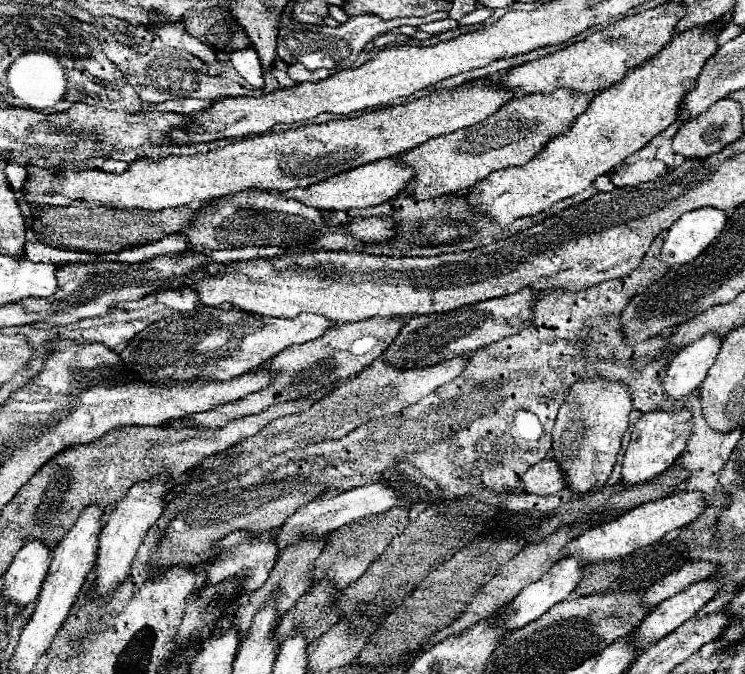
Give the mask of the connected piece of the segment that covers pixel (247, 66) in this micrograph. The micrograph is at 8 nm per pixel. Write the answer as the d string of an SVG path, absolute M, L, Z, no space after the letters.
M251 48L231 52L229 62L233 64L233 68L235 68L253 88L263 88L263 84L265 84L265 80L263 80L263 68L261 68L259 56L257 56Z

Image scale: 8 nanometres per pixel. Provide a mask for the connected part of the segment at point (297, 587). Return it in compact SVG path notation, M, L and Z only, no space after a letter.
M305 538L305 542L287 546L287 548L279 554L279 558L277 558L277 562L275 562L275 566L273 566L273 570L271 570L267 582L265 582L259 590L251 592L251 604L245 606L245 608L239 608L239 606L237 606L237 618L233 618L233 624L239 628L241 640L247 636L255 612L261 608L261 604L265 602L265 598L271 596L277 588L281 588L281 590L279 590L281 596L277 598L277 610L279 610L281 616L297 602L297 598L301 598L301 594L305 594L305 590L309 590L309 586L311 586L309 582L313 580L313 578L311 578L311 570L313 570L313 566L315 566L317 556L319 556L321 550L325 548L325 542L327 542L327 538Z

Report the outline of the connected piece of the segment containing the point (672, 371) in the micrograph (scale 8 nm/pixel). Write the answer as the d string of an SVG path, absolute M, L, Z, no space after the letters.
M709 332L697 342L691 342L683 350L679 350L669 364L667 378L663 380L665 394L671 396L673 400L679 400L689 392L697 390L705 380L707 370L713 366L721 342L723 342L721 334Z

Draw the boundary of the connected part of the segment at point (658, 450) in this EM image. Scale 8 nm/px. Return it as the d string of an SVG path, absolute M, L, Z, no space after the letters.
M689 408L681 410L653 410L649 414L643 414L631 432L629 448L623 456L623 482L627 486L643 484L657 474L665 472L685 450L689 436L693 434L693 412Z

